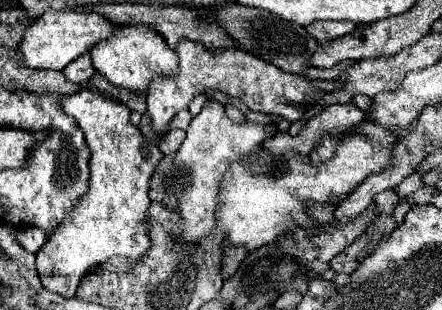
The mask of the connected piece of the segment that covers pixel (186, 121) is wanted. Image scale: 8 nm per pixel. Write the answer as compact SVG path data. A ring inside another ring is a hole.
M186 109L186 111L180 111L172 121L170 121L170 125L168 125L168 131L172 129L188 129L188 125L190 125L190 121L192 121L192 115L190 115L190 111Z

